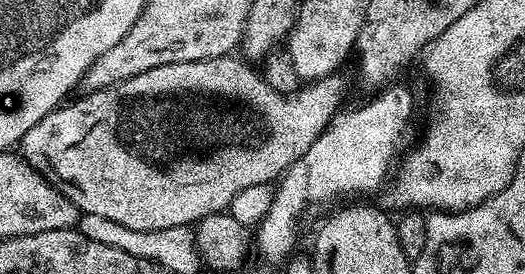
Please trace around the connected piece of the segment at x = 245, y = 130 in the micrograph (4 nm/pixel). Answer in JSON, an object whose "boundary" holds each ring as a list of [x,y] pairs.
{"boundary":[[[236,56],[207,58],[182,64],[162,64],[162,68],[150,68],[150,72],[142,72],[130,80],[122,80],[116,86],[85,93],[83,95],[85,98],[80,98],[77,102],[65,101],[46,116],[42,116],[42,120],[38,120],[38,124],[34,124],[30,132],[26,132],[26,136],[18,143],[18,150],[21,150],[19,153],[23,161],[31,166],[56,193],[63,194],[69,202],[72,202],[81,214],[104,216],[106,220],[112,220],[122,228],[138,232],[154,232],[179,226],[191,227],[206,216],[227,211],[230,200],[234,200],[234,196],[238,196],[242,188],[251,188],[254,184],[275,183],[285,170],[291,168],[301,158],[306,148],[310,148],[310,144],[318,140],[320,133],[331,124],[337,114],[341,113],[345,105],[343,104],[344,93],[348,90],[348,82],[342,75],[343,73],[340,72],[327,74],[301,85],[288,94],[283,94],[275,91],[260,72],[255,69],[252,71],[246,63],[239,62]]]}

